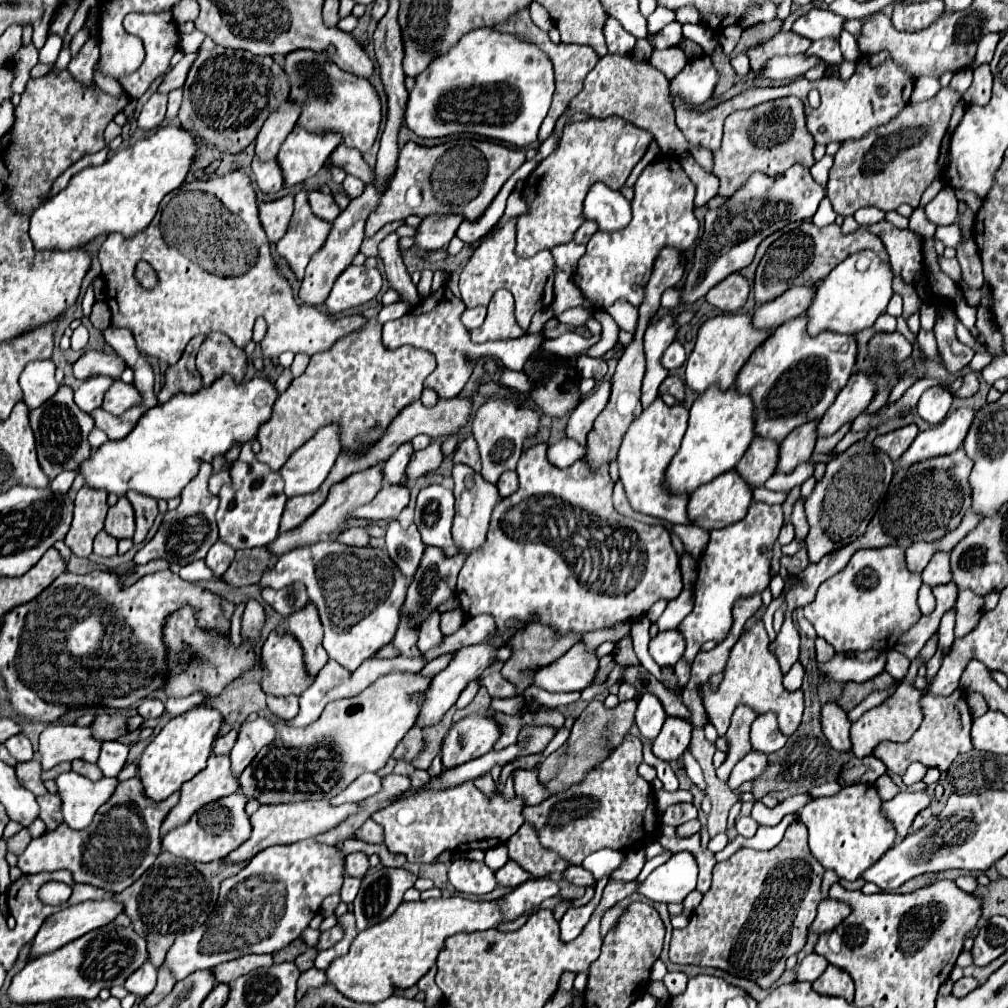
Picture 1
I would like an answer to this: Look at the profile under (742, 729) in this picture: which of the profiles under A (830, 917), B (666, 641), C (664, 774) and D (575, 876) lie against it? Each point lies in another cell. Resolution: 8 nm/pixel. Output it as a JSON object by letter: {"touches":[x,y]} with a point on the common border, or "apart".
{"A":"apart","B":"apart","C":"apart","D":"apart"}

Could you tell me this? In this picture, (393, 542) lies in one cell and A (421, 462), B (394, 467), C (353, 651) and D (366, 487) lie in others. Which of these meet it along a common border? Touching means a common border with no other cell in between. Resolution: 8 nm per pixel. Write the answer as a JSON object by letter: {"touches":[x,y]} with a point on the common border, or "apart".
{"A":"apart","B":"apart","C":{"touches":[396,564]},"D":"apart"}

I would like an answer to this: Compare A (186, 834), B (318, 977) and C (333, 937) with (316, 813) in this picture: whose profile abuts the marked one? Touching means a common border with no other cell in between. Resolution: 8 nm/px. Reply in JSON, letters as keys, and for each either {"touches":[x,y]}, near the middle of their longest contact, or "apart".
{"A":{"touches":[242,842]},"B":"apart","C":"apart"}

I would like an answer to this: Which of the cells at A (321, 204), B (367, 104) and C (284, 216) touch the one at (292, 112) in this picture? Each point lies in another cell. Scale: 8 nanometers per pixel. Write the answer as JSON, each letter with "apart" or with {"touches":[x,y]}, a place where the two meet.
{"A":"apart","B":{"touches":[300,109]},"C":"apart"}

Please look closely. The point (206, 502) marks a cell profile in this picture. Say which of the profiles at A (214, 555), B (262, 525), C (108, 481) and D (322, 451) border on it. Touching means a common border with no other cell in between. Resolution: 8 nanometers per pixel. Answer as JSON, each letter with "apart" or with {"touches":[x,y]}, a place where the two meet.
{"A":{"touches":[209,548]},"B":{"touches":[215,517]},"C":{"touches":[194,476]},"D":"apart"}

